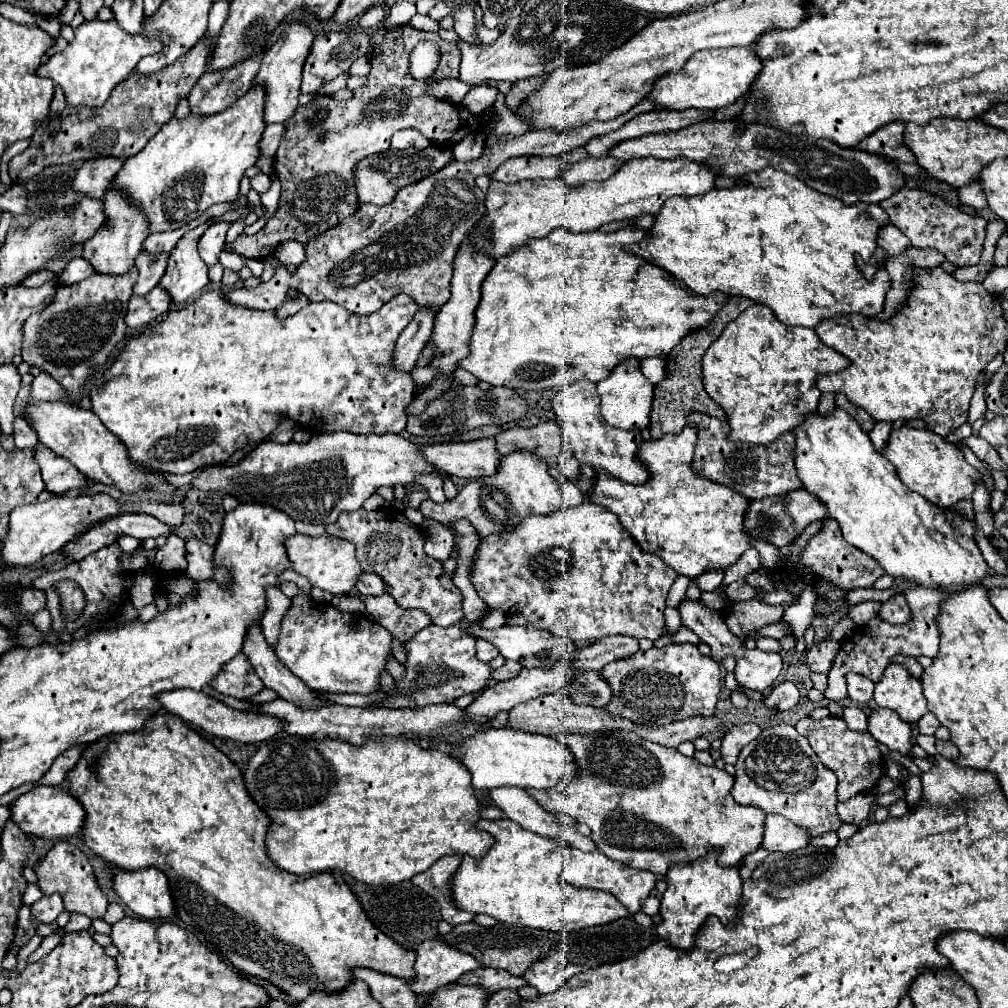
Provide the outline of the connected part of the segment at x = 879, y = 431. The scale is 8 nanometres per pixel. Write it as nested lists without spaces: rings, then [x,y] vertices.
[[[877,422],[875,428],[869,432],[869,438],[879,454],[883,454],[883,448],[887,448],[889,434],[891,434],[891,424],[887,424],[887,422]]]

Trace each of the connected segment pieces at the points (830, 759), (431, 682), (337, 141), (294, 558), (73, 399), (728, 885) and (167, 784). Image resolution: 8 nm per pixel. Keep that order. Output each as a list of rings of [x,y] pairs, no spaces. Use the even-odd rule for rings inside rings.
[[[827,716],[823,720],[803,718],[795,724],[795,730],[809,740],[819,760],[839,778],[839,784],[837,784],[839,802],[849,800],[859,792],[873,790],[873,786],[885,776],[885,762],[877,750],[877,740],[869,734],[859,734],[849,730],[841,718],[833,718],[833,716]]]
[[[461,622],[447,628],[439,628],[435,624],[423,628],[405,644],[407,676],[399,684],[395,684],[395,692],[387,694],[383,706],[417,708],[427,704],[443,704],[453,702],[459,696],[483,690],[491,678],[491,668],[477,658],[475,642],[477,638],[471,632],[465,632]]]
[[[399,26],[399,28],[389,30],[385,40],[383,40],[383,44],[377,44],[373,48],[373,52],[371,52],[371,72],[367,74],[367,84],[361,86],[359,90],[355,90],[353,98],[349,98],[349,100],[333,100],[329,96],[323,96],[323,98],[319,98],[315,102],[309,102],[307,106],[299,106],[299,114],[293,116],[285,124],[285,134],[283,134],[283,140],[281,140],[281,146],[277,150],[277,154],[275,154],[275,172],[277,172],[283,188],[281,188],[279,208],[277,208],[275,216],[267,224],[269,234],[255,234],[255,236],[241,234],[241,236],[237,236],[237,240],[233,244],[225,244],[223,250],[241,254],[245,258],[261,260],[261,258],[271,256],[275,246],[279,242],[287,240],[287,238],[293,238],[297,242],[307,244],[315,234],[321,234],[327,228],[333,228],[335,224],[339,224],[339,220],[343,220],[351,212],[355,212],[355,208],[359,206],[359,204],[355,204],[355,186],[353,186],[353,172],[351,172],[351,168],[355,168],[355,160],[361,160],[361,158],[365,158],[369,154],[379,154],[379,152],[387,150],[389,144],[391,144],[391,136],[397,130],[417,128],[431,142],[439,142],[439,144],[447,144],[447,146],[453,146],[459,140],[463,140],[465,136],[469,136],[473,132],[479,132],[481,124],[479,124],[479,118],[475,114],[471,114],[463,106],[453,106],[451,102],[445,102],[445,100],[439,100],[439,98],[433,98],[433,96],[425,94],[427,82],[417,82],[411,76],[409,56],[411,56],[413,48],[419,42],[435,42],[435,44],[439,44],[441,60],[439,60],[437,70],[433,72],[435,80],[457,78],[461,52],[459,52],[459,48],[455,44],[439,38],[437,32],[421,32],[421,30],[415,30],[411,26]],[[319,112],[325,112],[327,116],[319,124],[311,124],[311,118],[315,114],[319,114]],[[323,130],[327,130],[325,140],[319,138]]]
[[[303,534],[289,536],[285,540],[287,556],[293,562],[293,570],[301,576],[305,576],[311,586],[321,588],[331,594],[351,594],[355,590],[355,584],[359,576],[363,574],[359,562],[355,560],[355,548],[351,542],[343,538],[333,538],[333,536],[319,536],[319,538],[309,538]]]
[[[137,272],[121,278],[93,274],[77,284],[59,284],[49,306],[25,320],[21,358],[29,366],[39,366],[63,386],[63,402],[79,406],[83,386],[95,372],[93,364],[105,364],[125,340],[125,314],[135,280]]]
[[[709,852],[703,860],[691,864],[671,866],[667,872],[667,890],[661,898],[661,922],[657,924],[659,938],[669,942],[673,948],[691,948],[695,944],[695,934],[707,916],[719,916],[725,924],[735,918],[741,884],[737,868],[723,868],[717,864],[717,852]]]
[[[161,710],[159,714],[151,716],[151,720],[147,720],[147,724],[137,732],[115,734],[115,736],[97,740],[83,752],[83,756],[79,758],[75,768],[67,772],[67,780],[71,784],[71,794],[83,804],[83,808],[87,812],[87,820],[85,820],[85,828],[83,828],[81,836],[83,836],[85,844],[97,856],[101,856],[109,864],[119,866],[123,870],[139,870],[139,868],[155,866],[161,872],[165,872],[165,876],[169,878],[169,884],[171,884],[175,914],[183,922],[185,930],[193,932],[207,948],[217,952],[221,958],[227,958],[239,972],[253,976],[253,978],[261,978],[261,980],[277,986],[279,990],[283,990],[295,1004],[299,1004],[313,992],[339,994],[343,988],[347,988],[355,980],[355,974],[353,974],[355,968],[369,968],[369,970],[405,978],[405,980],[415,978],[415,970],[413,970],[415,956],[417,956],[415,950],[403,948],[401,944],[397,944],[393,938],[389,938],[385,932],[381,932],[369,920],[361,902],[357,900],[357,896],[353,894],[353,890],[347,886],[347,882],[343,880],[343,876],[339,872],[317,872],[317,874],[307,874],[307,876],[295,876],[291,872],[281,870],[279,866],[273,866],[273,860],[269,860],[269,856],[267,856],[267,844],[265,844],[265,836],[269,832],[271,822],[269,822],[269,816],[259,808],[259,804],[255,804],[255,800],[251,800],[251,796],[247,794],[243,772],[221,750],[217,750],[213,744],[209,744],[205,738],[201,738],[199,732],[195,732],[183,720],[179,720],[179,716],[173,716],[165,710]]]

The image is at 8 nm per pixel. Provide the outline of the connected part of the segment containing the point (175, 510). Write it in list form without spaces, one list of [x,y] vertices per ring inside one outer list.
[[[141,502],[141,504],[127,504],[127,508],[137,508],[137,512],[147,512],[157,516],[165,524],[179,526],[183,522],[185,510],[181,504],[155,504],[155,502]]]

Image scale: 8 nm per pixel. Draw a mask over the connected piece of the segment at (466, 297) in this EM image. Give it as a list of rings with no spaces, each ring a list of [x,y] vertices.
[[[463,240],[463,244],[459,246],[459,252],[455,256],[455,272],[451,278],[451,298],[437,312],[435,328],[429,338],[429,344],[433,346],[433,356],[427,362],[427,366],[437,370],[439,374],[429,384],[421,386],[421,392],[405,408],[405,412],[409,416],[419,416],[421,412],[425,412],[429,402],[443,396],[453,386],[453,378],[455,378],[455,370],[459,368],[459,360],[463,360],[469,354],[469,340],[471,340],[471,332],[473,332],[473,324],[475,324],[475,310],[481,300],[481,284],[487,278],[487,274],[491,272],[493,264],[495,264],[495,260],[491,260],[489,256],[479,256],[479,252],[471,252],[471,248],[467,248],[467,240]]]

